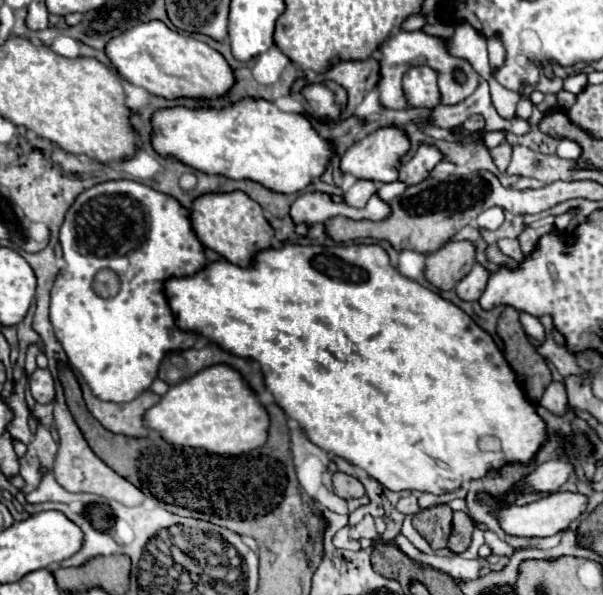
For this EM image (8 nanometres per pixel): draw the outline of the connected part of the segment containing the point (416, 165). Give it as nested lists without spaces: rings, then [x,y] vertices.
[[[420,144],[416,154],[408,162],[398,164],[398,180],[406,186],[418,184],[430,178],[432,168],[444,160],[444,154],[434,144]]]

